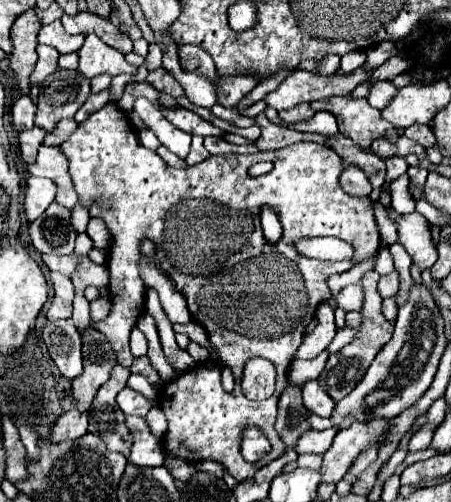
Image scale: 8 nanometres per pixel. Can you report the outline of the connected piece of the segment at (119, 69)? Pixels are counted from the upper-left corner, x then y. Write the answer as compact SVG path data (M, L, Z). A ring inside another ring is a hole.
M95 34L85 36L85 44L79 50L79 70L87 76L99 76L99 74L135 74L137 68L131 66L121 52L101 42Z

